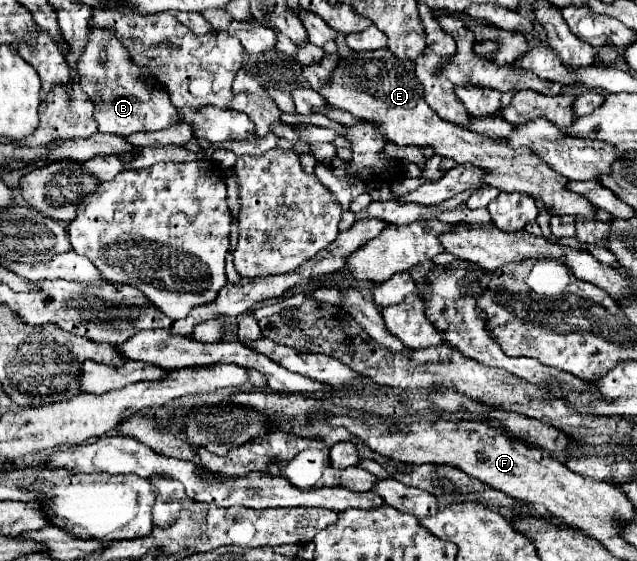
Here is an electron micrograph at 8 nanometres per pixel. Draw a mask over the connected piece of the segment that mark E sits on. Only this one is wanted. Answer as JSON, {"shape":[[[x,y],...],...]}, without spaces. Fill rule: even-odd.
{"shape":[[[388,49],[378,51],[352,51],[348,57],[340,59],[330,79],[320,89],[324,101],[332,107],[340,107],[358,119],[374,119],[380,123],[382,131],[394,145],[418,145],[432,147],[438,155],[450,157],[460,165],[474,165],[482,169],[484,185],[496,187],[500,191],[518,191],[530,197],[540,197],[546,205],[554,207],[556,215],[588,217],[594,219],[594,207],[582,195],[566,191],[566,179],[554,169],[546,167],[542,159],[534,157],[530,149],[512,149],[504,139],[494,139],[482,133],[468,131],[460,125],[444,121],[430,109],[422,95],[422,83],[414,75],[414,61],[396,59]]]}

